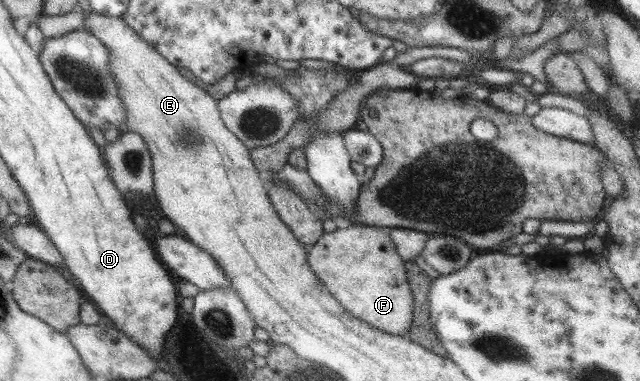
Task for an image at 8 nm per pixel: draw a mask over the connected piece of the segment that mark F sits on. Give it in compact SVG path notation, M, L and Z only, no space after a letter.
M340 224L333 233L324 233L312 245L306 260L314 276L320 279L324 288L346 312L384 333L406 336L413 319L413 296L405 275L404 261L396 254L389 235L380 233L374 226Z

